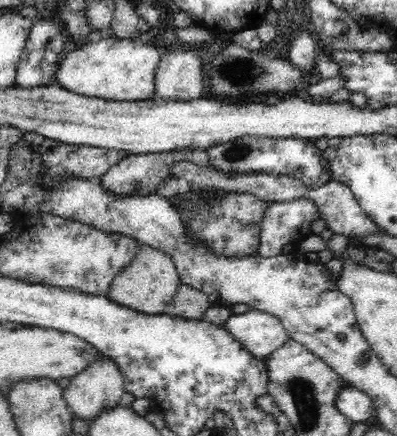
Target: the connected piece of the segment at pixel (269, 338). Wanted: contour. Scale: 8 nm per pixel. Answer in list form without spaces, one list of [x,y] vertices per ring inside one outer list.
[[[259,310],[233,314],[224,328],[236,342],[241,343],[244,350],[261,359],[265,359],[275,348],[290,339],[279,318]]]

